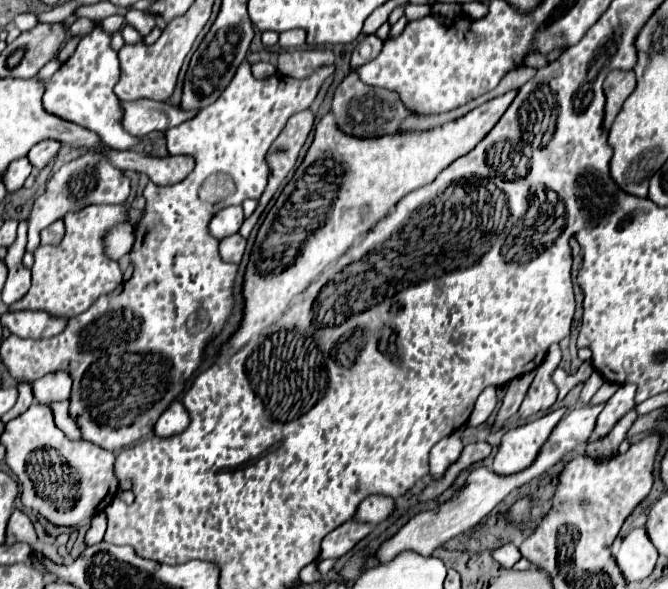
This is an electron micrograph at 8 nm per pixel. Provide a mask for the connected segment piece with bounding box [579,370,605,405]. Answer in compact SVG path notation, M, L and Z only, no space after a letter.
M594 371L591 376L583 383L583 387L580 393L579 403L587 405L594 393L604 384L605 380L602 375L599 375L598 371Z

